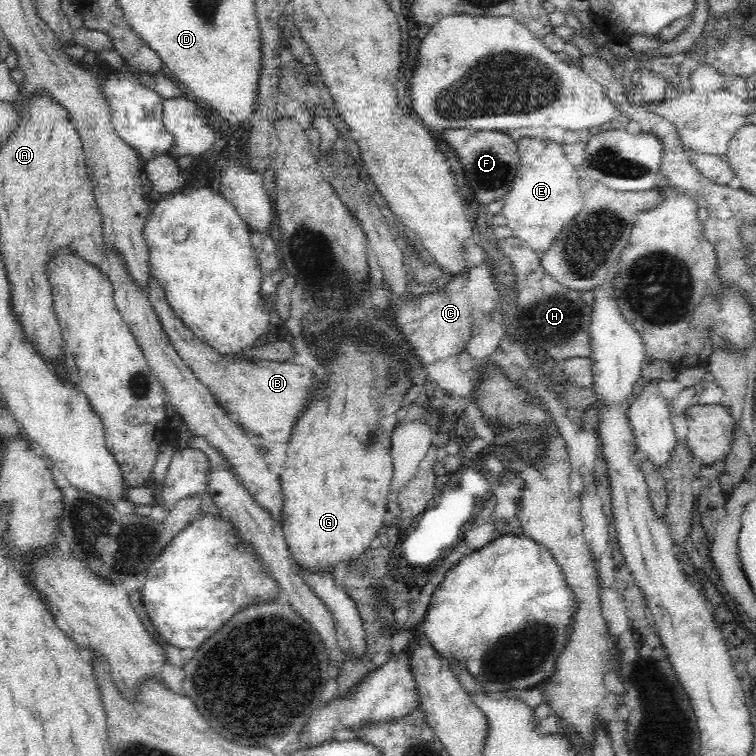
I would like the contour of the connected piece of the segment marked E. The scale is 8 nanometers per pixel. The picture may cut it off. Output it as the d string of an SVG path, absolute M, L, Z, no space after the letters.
M522 138L517 142L517 154L519 157L519 170L513 179L512 188L504 198L502 212L506 217L506 224L514 233L514 237L528 244L532 250L539 254L548 252L560 237L560 234L576 214L584 208L585 200L582 200L582 191L579 184L583 176L580 171L568 162L563 151L563 146L556 141L543 143L542 140Z

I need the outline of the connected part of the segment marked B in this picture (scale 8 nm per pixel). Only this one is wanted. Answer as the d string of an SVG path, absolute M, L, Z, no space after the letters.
M150 278L147 296L180 357L208 387L231 420L256 440L288 442L296 417L305 407L305 400L316 382L312 370L294 363L294 360L270 361L260 357L244 357L244 352L220 353L207 342L200 341L188 325L178 318L166 300L163 286L153 278Z

